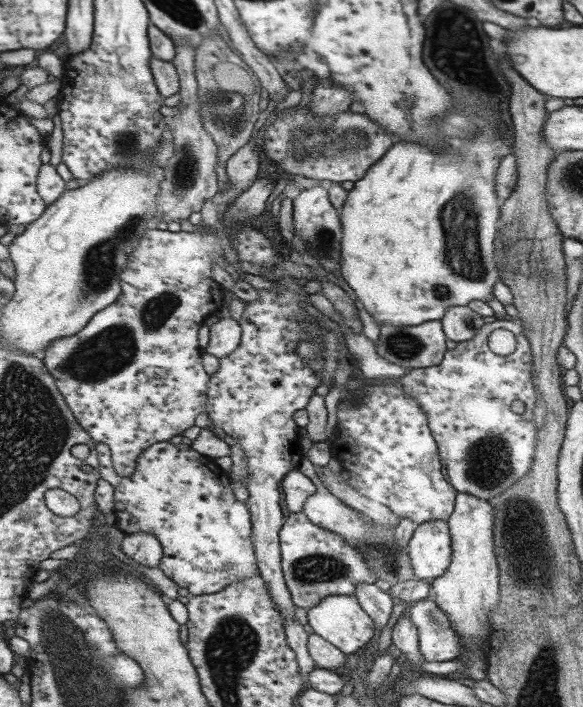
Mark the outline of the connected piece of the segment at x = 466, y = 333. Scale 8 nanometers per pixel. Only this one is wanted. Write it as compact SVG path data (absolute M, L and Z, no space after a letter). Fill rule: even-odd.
M468 305L449 306L440 322L446 338L462 343L476 336L478 329L484 326L484 317L474 312Z

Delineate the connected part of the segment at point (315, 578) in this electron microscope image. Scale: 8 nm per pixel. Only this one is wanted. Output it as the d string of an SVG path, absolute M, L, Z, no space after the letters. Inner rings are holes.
M290 513L280 533L282 567L293 604L313 609L327 597L354 596L358 584L374 584L377 572L359 548L351 546L341 535L314 525L302 513Z

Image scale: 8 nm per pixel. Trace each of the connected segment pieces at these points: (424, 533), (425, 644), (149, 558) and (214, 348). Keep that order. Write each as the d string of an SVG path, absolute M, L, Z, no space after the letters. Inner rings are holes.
M448 521L423 522L416 527L407 545L414 576L432 582L444 575L452 561Z
M432 598L410 604L407 613L418 627L419 651L425 661L446 662L458 659L463 651L461 638L450 626L448 615Z
M134 533L125 534L123 540L123 550L128 557L146 567L157 568L161 565L164 556L164 548L161 540L156 539L154 534Z
M223 316L210 327L209 343L203 347L203 352L219 359L228 357L236 352L242 337L240 322Z

